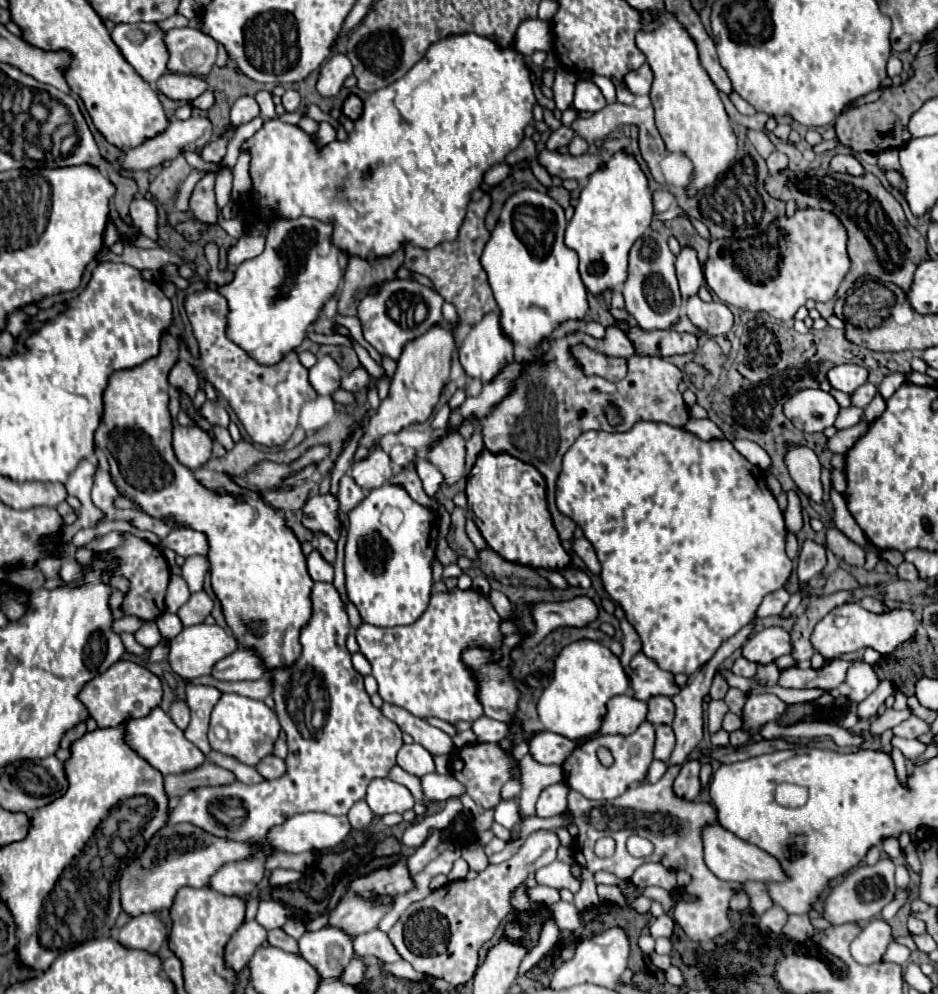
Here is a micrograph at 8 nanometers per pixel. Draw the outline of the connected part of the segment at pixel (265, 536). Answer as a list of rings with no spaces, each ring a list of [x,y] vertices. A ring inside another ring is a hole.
[[[166,331],[160,339],[160,353],[142,365],[132,369],[114,371],[104,389],[104,413],[102,421],[94,433],[96,447],[106,451],[110,463],[110,475],[114,485],[122,495],[136,499],[144,513],[160,519],[160,515],[172,515],[178,525],[188,525],[196,531],[206,533],[210,551],[210,575],[212,589],[222,603],[226,623],[238,641],[238,645],[258,651],[262,665],[266,669],[284,669],[298,661],[302,645],[300,631],[310,621],[312,599],[310,591],[314,587],[312,577],[306,569],[306,557],[302,553],[300,541],[286,527],[286,521],[278,517],[276,509],[262,503],[256,495],[216,495],[214,491],[200,485],[192,471],[184,467],[172,451],[172,417],[168,413],[168,371],[178,361],[178,341]]]

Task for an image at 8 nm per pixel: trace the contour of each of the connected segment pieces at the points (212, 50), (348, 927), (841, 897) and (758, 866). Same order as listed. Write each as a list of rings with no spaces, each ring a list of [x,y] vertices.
[[[182,27],[166,33],[166,45],[170,51],[168,69],[184,75],[208,75],[216,63],[218,43],[200,29]]]
[[[344,895],[338,905],[328,913],[328,927],[344,931],[350,939],[372,931],[378,921],[392,909],[392,903],[368,903],[366,899],[356,899],[356,895]]]
[[[880,859],[876,865],[862,865],[850,869],[842,883],[834,885],[830,893],[824,899],[824,911],[822,917],[830,921],[832,925],[844,925],[844,923],[864,923],[880,915],[882,907],[892,901],[892,895],[896,891],[894,883],[894,863],[892,859]]]
[[[708,825],[704,827],[704,859],[708,869],[720,877],[722,881],[760,881],[764,885],[768,883],[776,883],[776,881],[784,881],[786,873],[782,869],[782,865],[778,863],[776,857],[768,855],[766,851],[758,849],[756,845],[750,845],[742,839],[738,839],[736,835],[732,835],[730,831],[726,831],[720,825]]]

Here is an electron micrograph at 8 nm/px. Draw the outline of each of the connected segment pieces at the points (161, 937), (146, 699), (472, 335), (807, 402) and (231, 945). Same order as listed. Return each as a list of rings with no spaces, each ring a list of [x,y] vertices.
[[[156,913],[140,915],[130,919],[118,931],[118,943],[128,949],[142,949],[148,953],[156,953],[160,945],[166,941],[166,927]]]
[[[116,661],[108,671],[94,677],[80,691],[80,701],[86,705],[90,715],[94,717],[100,729],[118,727],[128,719],[146,717],[152,709],[156,709],[162,701],[162,681],[142,665],[132,661]]]
[[[496,313],[484,315],[482,321],[470,329],[458,353],[464,371],[482,383],[488,383],[504,363],[512,363],[514,359],[512,343],[502,333]]]
[[[798,389],[782,407],[786,419],[800,431],[816,433],[834,425],[840,405],[822,389]]]
[[[248,921],[244,923],[226,943],[224,947],[224,963],[228,969],[232,969],[234,973],[240,973],[242,967],[246,967],[248,959],[254,955],[254,951],[258,947],[262,947],[262,943],[266,941],[266,929],[256,923],[256,921]]]

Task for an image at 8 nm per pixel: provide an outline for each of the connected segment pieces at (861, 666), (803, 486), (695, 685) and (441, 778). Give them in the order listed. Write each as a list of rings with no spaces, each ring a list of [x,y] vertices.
[[[854,661],[850,667],[848,667],[848,673],[846,673],[846,685],[850,687],[850,693],[848,693],[848,699],[850,701],[864,701],[876,687],[878,687],[880,679],[874,671],[872,665],[868,665],[866,661]]]
[[[786,443],[784,463],[798,489],[812,501],[822,503],[822,483],[820,483],[822,467],[816,453],[804,445]]]
[[[752,623],[746,625],[742,631],[738,631],[734,637],[730,637],[730,639],[716,651],[716,655],[696,673],[694,681],[688,683],[678,695],[672,697],[674,707],[676,707],[676,715],[674,715],[674,721],[672,721],[672,729],[674,729],[674,733],[676,733],[676,747],[674,747],[672,755],[670,755],[670,763],[668,763],[668,765],[682,765],[682,763],[688,759],[690,751],[700,743],[700,739],[702,739],[702,701],[704,701],[704,697],[708,695],[710,683],[712,683],[712,679],[714,679],[714,673],[720,669],[720,665],[722,665],[722,661],[724,661],[726,657],[730,657],[738,647],[742,647],[742,645],[746,643],[746,637],[750,635],[750,631],[752,631]]]
[[[428,773],[420,777],[420,787],[426,799],[434,799],[434,801],[446,801],[454,795],[464,793],[464,787],[460,787],[460,783],[452,779],[452,775],[440,775],[440,773]]]

